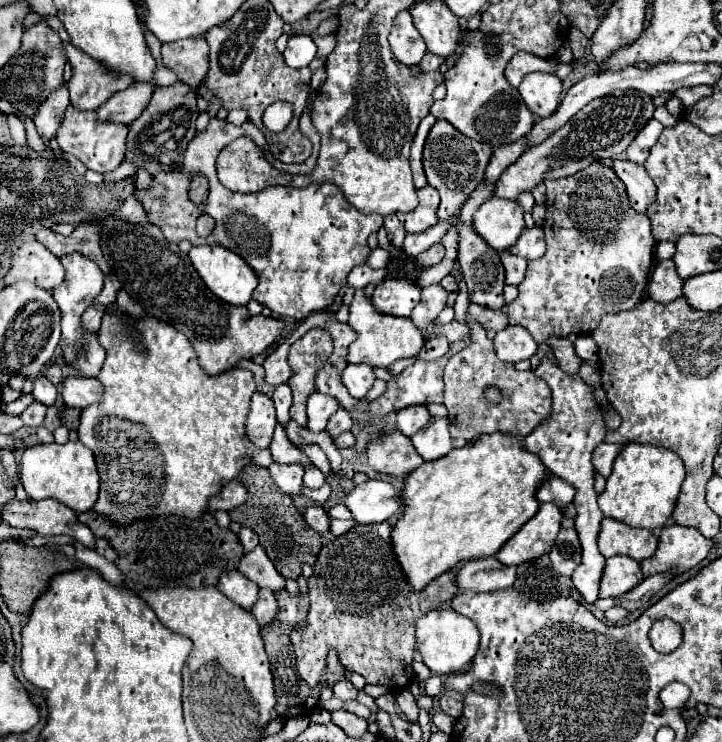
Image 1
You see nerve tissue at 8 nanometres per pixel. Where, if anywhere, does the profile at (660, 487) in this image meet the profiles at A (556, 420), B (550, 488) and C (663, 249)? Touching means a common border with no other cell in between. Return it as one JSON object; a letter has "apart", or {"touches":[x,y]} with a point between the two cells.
{"A":{"touches":[599,507]},"B":"apart","C":"apart"}

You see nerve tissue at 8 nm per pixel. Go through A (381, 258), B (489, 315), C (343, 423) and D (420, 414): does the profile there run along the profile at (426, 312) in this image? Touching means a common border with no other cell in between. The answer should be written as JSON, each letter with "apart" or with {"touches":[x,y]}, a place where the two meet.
{"A":"apart","B":"apart","C":"apart","D":"apart"}

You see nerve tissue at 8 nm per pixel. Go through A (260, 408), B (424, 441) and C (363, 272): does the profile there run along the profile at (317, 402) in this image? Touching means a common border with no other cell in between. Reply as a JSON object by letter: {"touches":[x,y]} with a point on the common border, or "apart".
{"A":"apart","B":"apart","C":"apart"}

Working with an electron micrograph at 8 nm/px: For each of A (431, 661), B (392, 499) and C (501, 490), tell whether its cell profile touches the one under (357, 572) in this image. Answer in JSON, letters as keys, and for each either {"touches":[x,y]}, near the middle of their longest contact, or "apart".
{"A":{"touches":[419,618]},"B":{"touches":[373,522]},"C":{"touches":[403,570]}}

